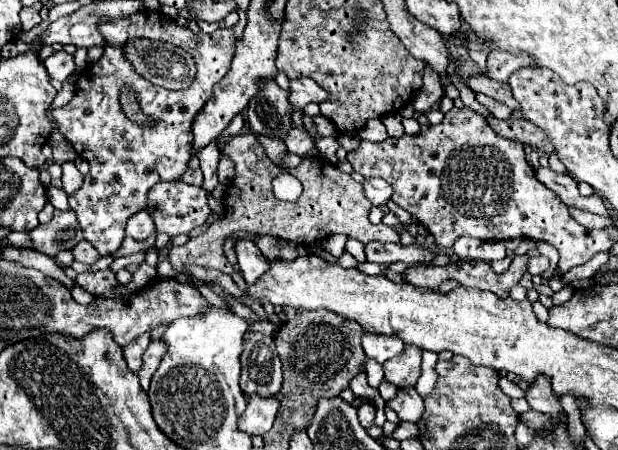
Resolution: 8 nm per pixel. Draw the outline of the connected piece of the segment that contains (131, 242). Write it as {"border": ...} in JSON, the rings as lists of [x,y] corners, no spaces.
{"border":[[[155,232],[150,238],[147,238],[144,241],[137,241],[130,237],[125,237],[122,246],[119,248],[118,251],[113,253],[111,256],[115,259],[122,257],[122,256],[128,256],[133,253],[137,253],[142,250],[147,250],[149,247],[154,245],[155,238],[157,233]]]}

